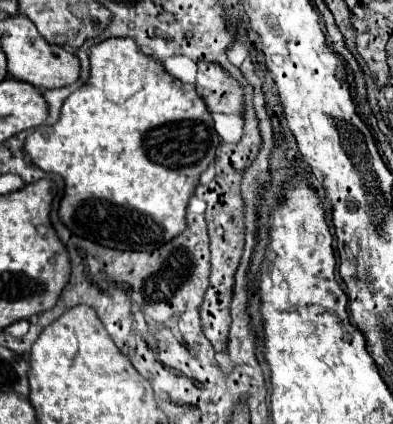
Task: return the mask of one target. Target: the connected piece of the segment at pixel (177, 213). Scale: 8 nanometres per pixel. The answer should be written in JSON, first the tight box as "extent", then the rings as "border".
{"extent":[24,37,220,251],"border":[[[126,37],[126,39],[108,39],[108,41],[102,41],[90,49],[90,79],[86,81],[86,85],[82,89],[78,89],[76,93],[72,93],[64,101],[58,123],[56,125],[42,125],[42,127],[34,129],[34,133],[26,139],[24,147],[36,167],[40,167],[42,171],[48,171],[48,173],[58,173],[64,177],[66,193],[60,203],[58,215],[72,233],[76,233],[84,239],[90,239],[94,243],[100,243],[104,247],[112,247],[112,249],[150,251],[150,249],[158,249],[158,245],[172,241],[174,237],[178,237],[178,233],[182,233],[186,229],[186,205],[200,181],[200,175],[214,161],[216,151],[220,147],[220,139],[214,129],[214,119],[212,119],[206,103],[202,101],[202,97],[198,97],[196,87],[186,85],[186,83],[178,81],[176,77],[170,77],[170,73],[166,73],[162,69],[162,65],[158,65],[158,61],[154,61],[150,55],[140,51],[140,47],[136,45],[134,39]]]}

